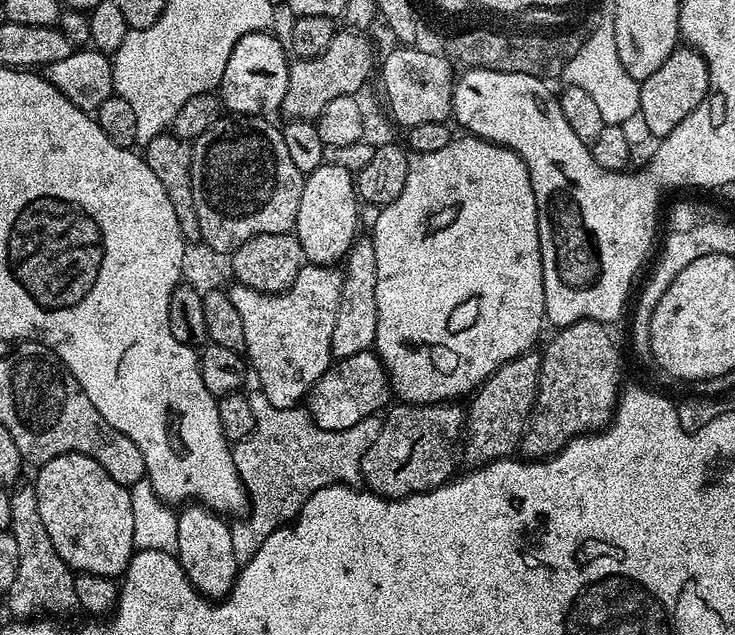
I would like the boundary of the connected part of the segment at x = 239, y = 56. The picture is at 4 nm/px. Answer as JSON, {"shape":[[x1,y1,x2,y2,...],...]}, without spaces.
{"shape":[[265,30,263,32,251,32,250,34,246,34,242,38,238,38,238,42,234,46,234,50,230,50,230,62,226,62,226,74,222,74,222,82,220,83,220,87,218,89,218,95,220,98,221,105,229,113,235,114,237,116,262,116,267,117,268,112,274,112,274,114,280,112,280,107,282,106,282,98,286,98,286,82,290,82,290,70,288,69,288,65,290,63,289,53,286,51,284,53,284,48,280,45,280,40,276,36,271,36,273,33,271,31]]}

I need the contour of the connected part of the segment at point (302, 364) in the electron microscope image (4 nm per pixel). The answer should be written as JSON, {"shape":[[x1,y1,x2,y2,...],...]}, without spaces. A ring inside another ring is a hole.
{"shape":[[305,263,298,278,294,278,294,282,284,292,259,292,237,283,227,289,230,302,234,302,234,310,238,310,238,318,242,318,246,359,254,376,260,379,259,391,264,392,274,406,297,407,311,392,318,378,322,378,328,365,333,363,330,337,334,335,334,318,338,314,343,281,344,273,339,267]]}

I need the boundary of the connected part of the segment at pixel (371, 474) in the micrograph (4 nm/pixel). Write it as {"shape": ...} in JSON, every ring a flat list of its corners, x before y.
{"shape":[[456,402,394,404,387,409,388,417,383,417,378,438,374,438,360,463,363,487,387,500,401,500,419,492,429,492,453,475,452,451,455,448,457,451,461,443,466,419,465,409,459,408,461,405]]}

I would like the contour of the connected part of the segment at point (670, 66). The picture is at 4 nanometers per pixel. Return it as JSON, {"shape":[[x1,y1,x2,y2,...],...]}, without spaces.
{"shape":[[687,46,675,48,670,54,670,58,666,58,666,62,662,62,662,66,658,66,658,70,654,70,654,74,650,74,650,78,639,81,640,109,638,116,639,119,644,119,645,130,650,135,656,136,655,138,668,136,670,130,674,130,674,126,678,126,678,122,685,120,706,98,709,82,710,74,704,57,695,48]]}

